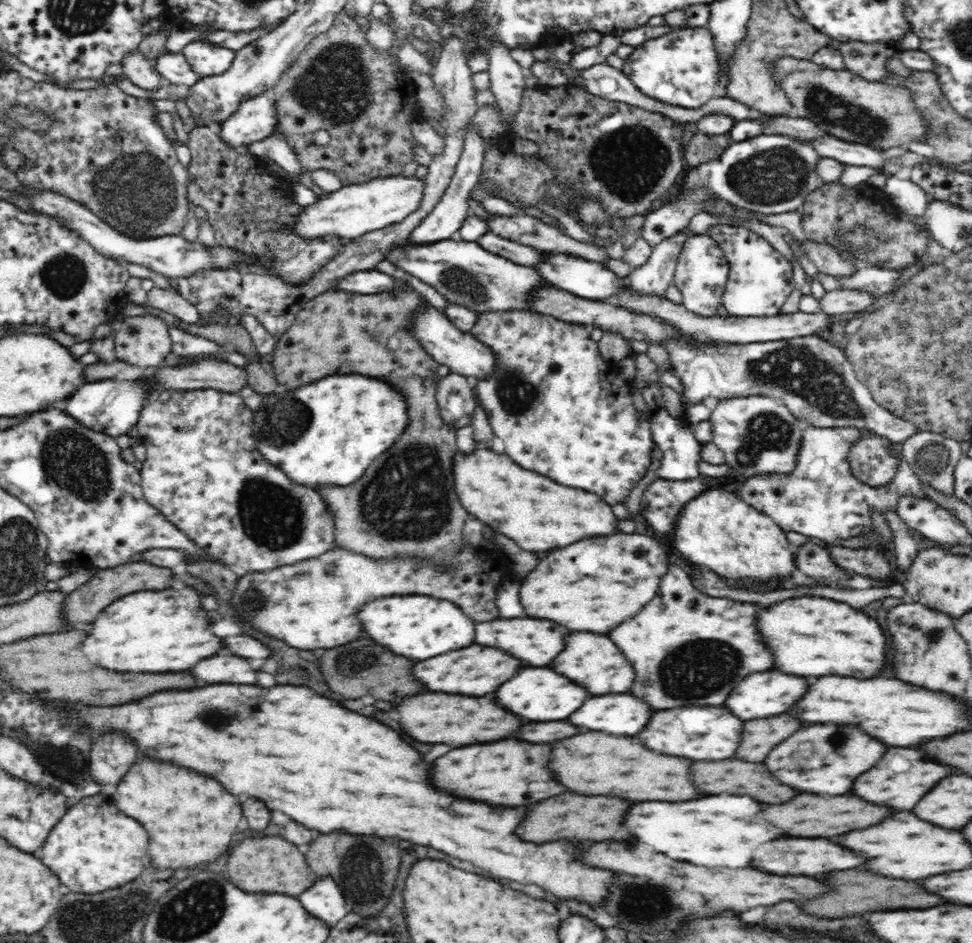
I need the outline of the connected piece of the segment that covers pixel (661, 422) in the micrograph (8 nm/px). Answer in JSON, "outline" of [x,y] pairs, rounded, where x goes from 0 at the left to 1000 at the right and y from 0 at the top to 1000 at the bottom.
{"outline":[[[683,433],[670,440],[669,451],[673,468],[682,479],[677,507],[699,510],[719,506],[720,492],[725,488],[710,452],[687,440]]]}

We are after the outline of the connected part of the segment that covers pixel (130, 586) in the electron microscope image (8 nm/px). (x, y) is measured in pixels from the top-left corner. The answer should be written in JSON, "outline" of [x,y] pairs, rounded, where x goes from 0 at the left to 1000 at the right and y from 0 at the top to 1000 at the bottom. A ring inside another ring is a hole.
{"outline":[[[144,595],[123,599],[117,602],[103,603],[90,618],[82,620],[77,627],[70,629],[68,636],[68,651],[74,662],[78,660],[93,660],[109,641],[115,641],[121,636],[121,632],[130,632],[134,628],[144,628],[144,626],[169,626],[177,619],[177,615],[182,613],[174,602],[167,602],[154,598],[152,595]]]}

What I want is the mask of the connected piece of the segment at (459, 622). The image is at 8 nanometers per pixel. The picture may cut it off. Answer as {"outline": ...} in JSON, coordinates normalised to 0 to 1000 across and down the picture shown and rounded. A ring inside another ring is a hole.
{"outline":[[[403,632],[395,636],[381,638],[372,649],[377,670],[391,683],[397,683],[407,694],[440,700],[442,696],[453,696],[455,691],[465,691],[467,687],[479,687],[490,679],[488,662],[469,645],[466,638],[444,632]]]}

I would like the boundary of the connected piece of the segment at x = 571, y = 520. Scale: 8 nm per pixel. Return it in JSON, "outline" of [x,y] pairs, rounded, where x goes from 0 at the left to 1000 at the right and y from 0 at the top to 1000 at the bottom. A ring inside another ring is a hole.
{"outline":[[[513,475],[489,477],[484,481],[467,481],[467,496],[471,496],[467,517],[471,517],[471,530],[475,530],[479,543],[506,558],[512,566],[529,573],[535,581],[556,585],[634,564],[630,539],[611,526],[613,523],[570,513],[563,505],[535,496]]]}

